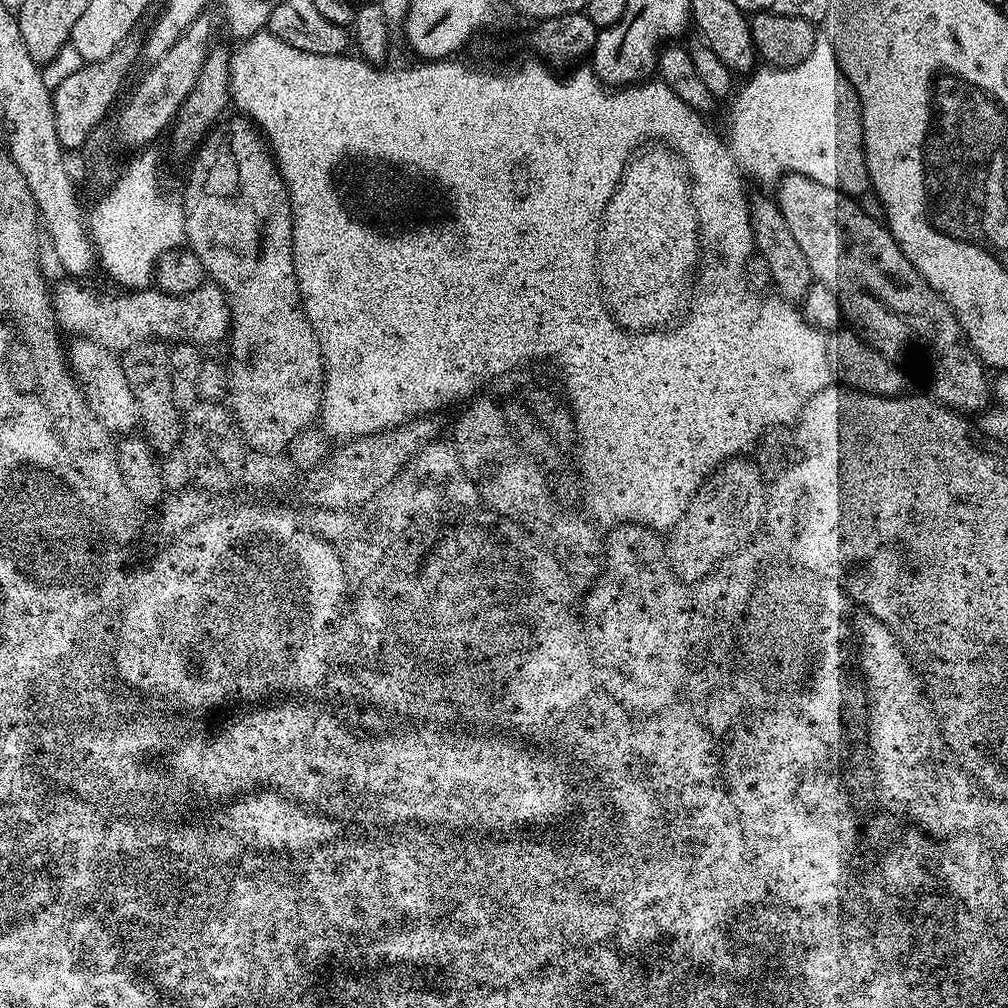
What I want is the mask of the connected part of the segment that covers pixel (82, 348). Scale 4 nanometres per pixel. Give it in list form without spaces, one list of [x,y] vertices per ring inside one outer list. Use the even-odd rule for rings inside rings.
[[[77,336],[67,345],[66,359],[72,369],[72,376],[80,384],[87,405],[98,418],[98,422],[113,434],[133,433],[140,422],[138,402],[134,402],[134,394],[126,378],[124,361],[117,353],[106,350],[106,346],[98,346],[98,342]]]

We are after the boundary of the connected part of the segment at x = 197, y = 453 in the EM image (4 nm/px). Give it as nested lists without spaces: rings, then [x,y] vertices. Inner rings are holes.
[[[200,400],[187,409],[182,420],[182,452],[195,483],[209,494],[228,492],[243,481],[242,466],[246,445],[236,418],[223,403]]]

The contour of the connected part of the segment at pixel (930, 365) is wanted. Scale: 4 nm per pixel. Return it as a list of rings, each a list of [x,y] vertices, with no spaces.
[[[789,172],[779,181],[778,187],[774,199],[782,210],[782,218],[786,218],[790,226],[790,234],[794,234],[794,242],[802,246],[802,254],[806,254],[806,262],[810,262],[813,281],[834,290],[843,319],[888,360],[921,376],[928,387],[925,388],[927,395],[939,403],[961,414],[984,412],[993,399],[989,369],[962,339],[952,307],[922,278],[910,258],[902,254],[887,227],[870,213],[863,212],[853,197],[830,186],[822,186],[809,176]]]

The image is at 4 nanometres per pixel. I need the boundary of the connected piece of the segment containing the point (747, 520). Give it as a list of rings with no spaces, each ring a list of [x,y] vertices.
[[[737,458],[728,460],[716,473],[706,480],[700,489],[690,498],[690,506],[686,506],[686,514],[678,518],[678,522],[667,533],[668,561],[678,579],[692,586],[706,578],[730,554],[734,554],[742,546],[746,546],[764,528],[764,515],[768,505],[769,485],[762,478],[755,459]]]

